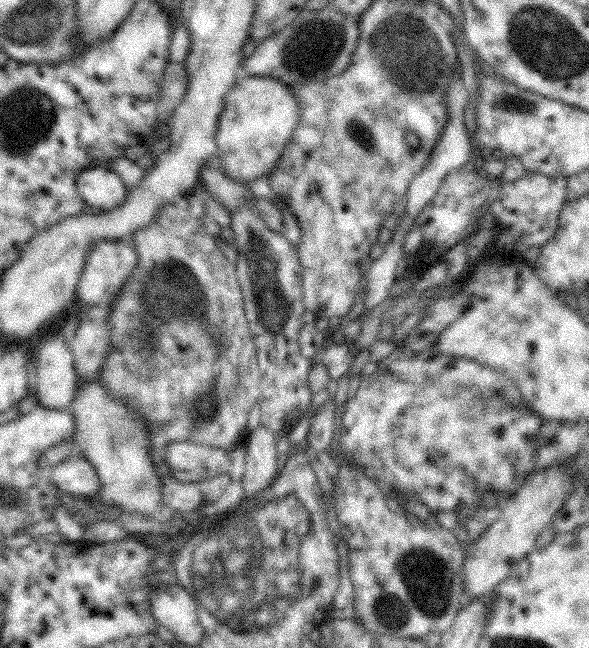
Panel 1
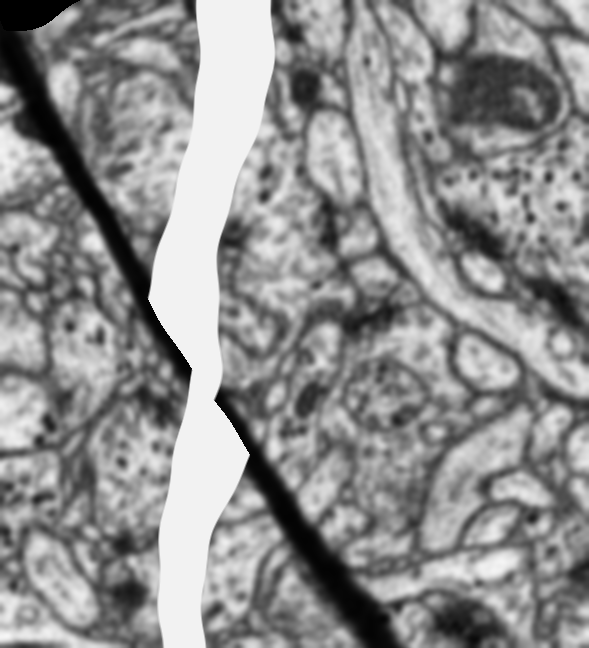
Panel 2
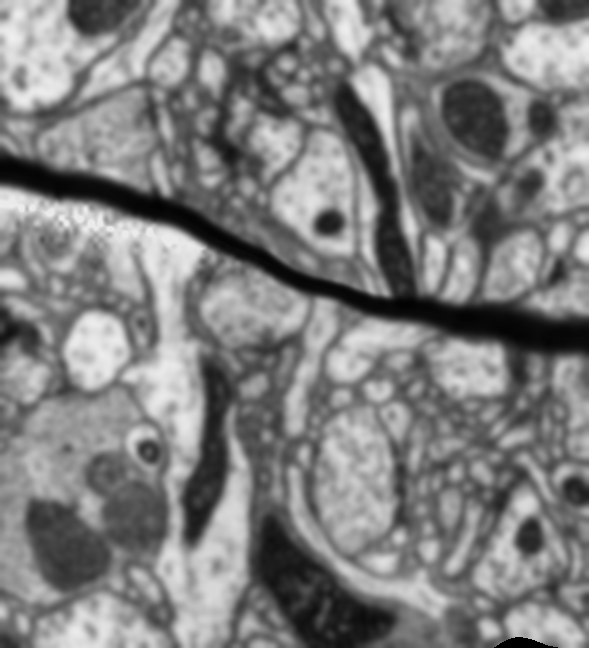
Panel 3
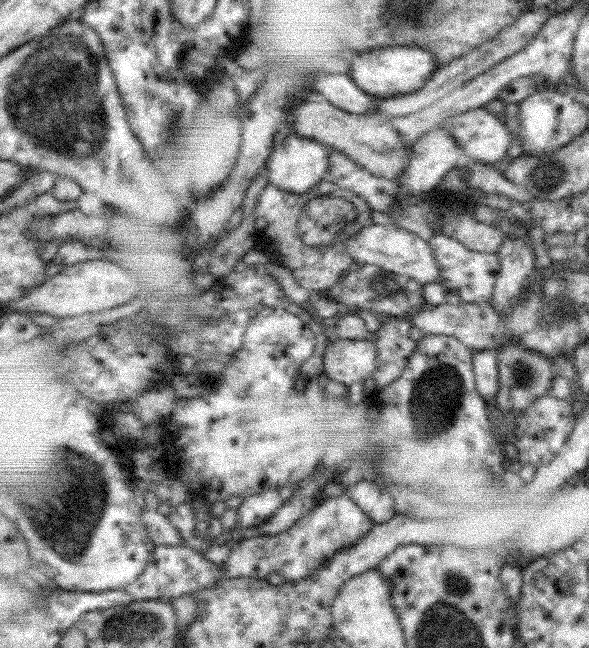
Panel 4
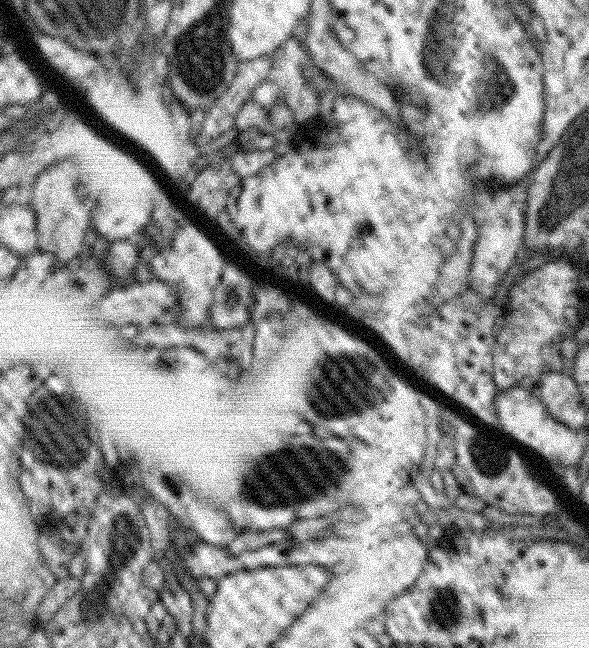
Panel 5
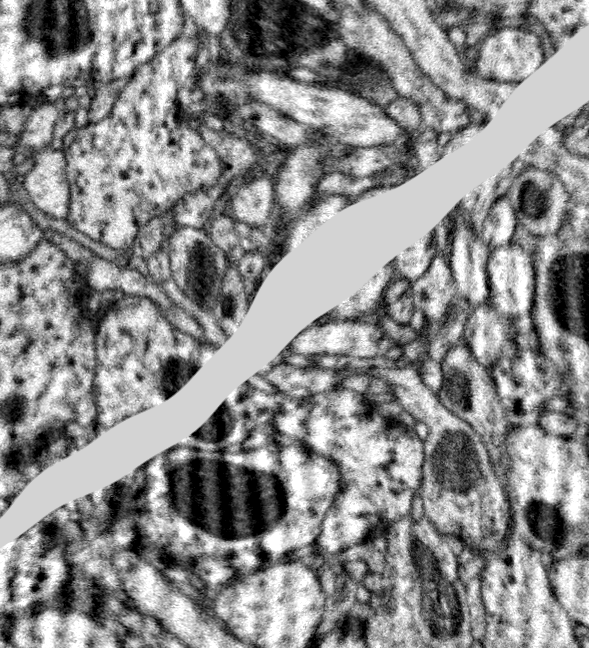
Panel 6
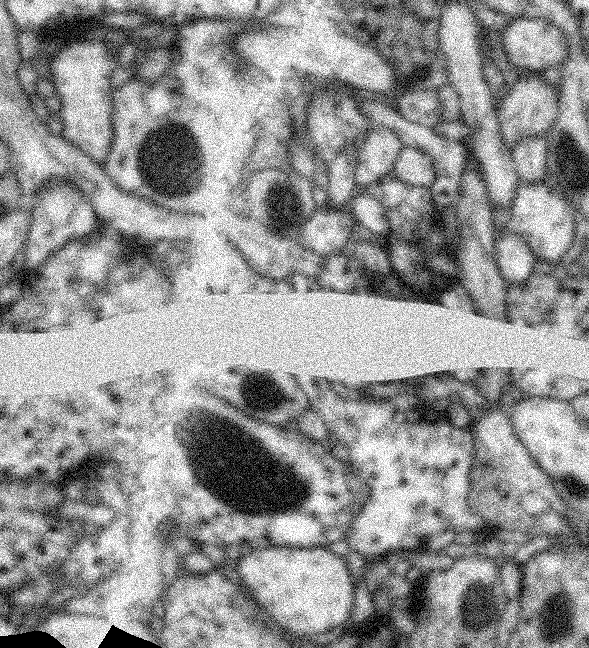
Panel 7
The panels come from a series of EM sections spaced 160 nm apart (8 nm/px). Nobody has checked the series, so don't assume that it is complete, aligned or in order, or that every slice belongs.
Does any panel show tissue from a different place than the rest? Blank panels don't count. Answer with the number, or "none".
3

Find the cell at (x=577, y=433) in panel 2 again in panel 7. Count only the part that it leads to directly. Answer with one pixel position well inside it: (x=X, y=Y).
(x=544, y=221)

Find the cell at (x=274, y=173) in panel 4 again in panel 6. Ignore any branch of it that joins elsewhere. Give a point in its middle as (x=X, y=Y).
(x=415, y=252)

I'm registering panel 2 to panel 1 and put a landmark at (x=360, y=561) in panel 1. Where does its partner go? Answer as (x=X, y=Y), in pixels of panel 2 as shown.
(x=237, y=583)

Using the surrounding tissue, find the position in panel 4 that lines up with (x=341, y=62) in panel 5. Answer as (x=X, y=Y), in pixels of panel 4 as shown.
(x=107, y=367)

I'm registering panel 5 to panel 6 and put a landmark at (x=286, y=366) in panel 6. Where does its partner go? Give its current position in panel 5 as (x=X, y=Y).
(x=254, y=324)

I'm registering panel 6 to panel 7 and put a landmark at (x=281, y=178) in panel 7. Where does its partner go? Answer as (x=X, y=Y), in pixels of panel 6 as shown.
(x=200, y=238)

